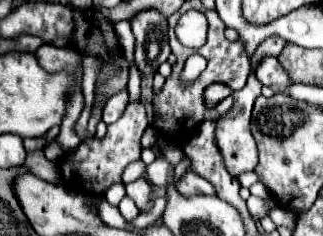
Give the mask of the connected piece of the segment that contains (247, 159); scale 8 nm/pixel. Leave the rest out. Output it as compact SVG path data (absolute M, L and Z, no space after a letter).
M251 74L247 78L247 84L241 90L231 92L231 96L233 96L231 110L227 110L227 114L223 114L223 118L215 120L215 124L217 124L215 142L219 146L219 152L223 156L223 162L225 162L228 172L234 177L238 177L244 172L253 171L257 166L257 144L255 144L255 138L251 136L249 122L251 122L253 102L259 94L261 94L261 82L255 78L255 74Z

